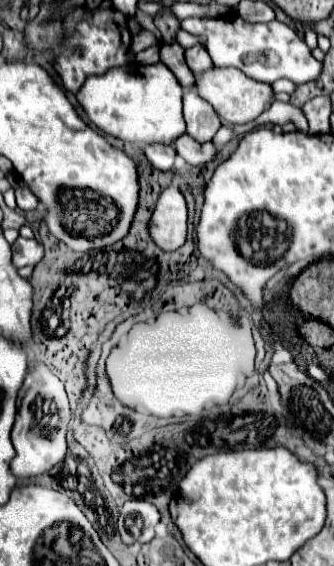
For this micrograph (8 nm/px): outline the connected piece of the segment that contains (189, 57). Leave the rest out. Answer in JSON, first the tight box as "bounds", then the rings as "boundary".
{"bounds":[186,44,214,76],"boundary":[[[202,44],[186,50],[186,62],[188,62],[190,70],[192,70],[196,76],[198,76],[198,74],[204,74],[204,72],[210,70],[210,68],[214,68],[214,62],[210,62],[210,56],[206,54],[206,50],[204,50]]]}

